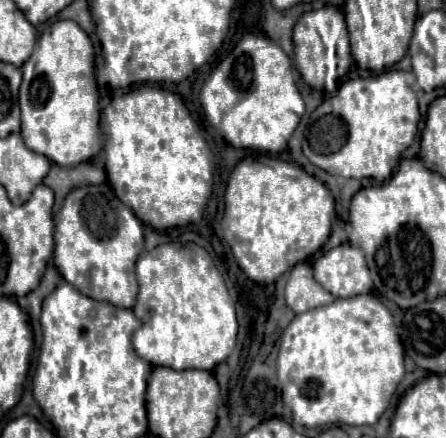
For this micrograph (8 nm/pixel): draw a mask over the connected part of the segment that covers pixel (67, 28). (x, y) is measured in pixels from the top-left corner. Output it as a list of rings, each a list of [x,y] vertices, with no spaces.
[[[74,21],[52,23],[38,39],[32,57],[21,67],[21,136],[28,149],[46,155],[56,165],[72,167],[92,159],[100,145],[100,107],[94,79],[94,49],[90,37]]]

